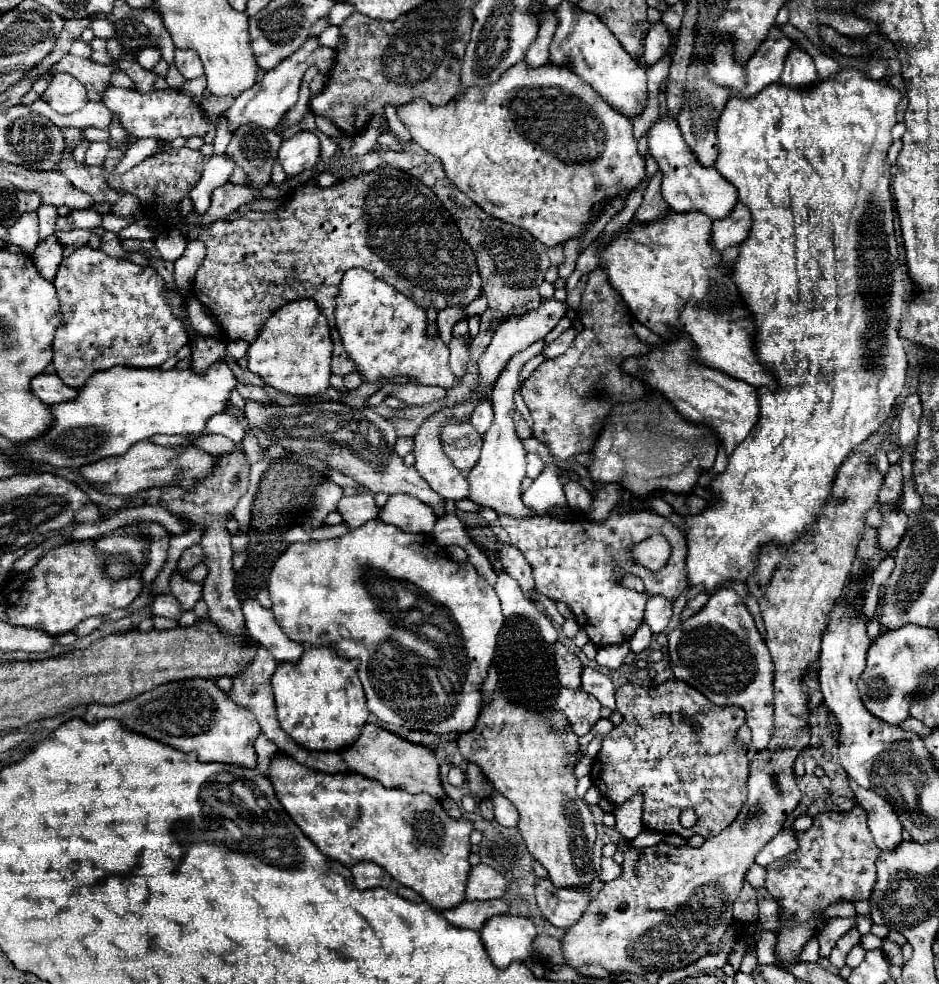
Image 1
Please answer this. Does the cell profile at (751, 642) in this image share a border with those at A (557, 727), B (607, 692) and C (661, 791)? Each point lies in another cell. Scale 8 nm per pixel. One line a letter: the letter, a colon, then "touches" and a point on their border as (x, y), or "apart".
A: apart
B: apart
C: touches (711, 700)

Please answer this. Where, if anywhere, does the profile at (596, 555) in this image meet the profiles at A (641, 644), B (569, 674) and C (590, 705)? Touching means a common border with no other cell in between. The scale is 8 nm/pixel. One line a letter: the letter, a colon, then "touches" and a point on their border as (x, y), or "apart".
A: touches (635, 630)
B: apart
C: apart

